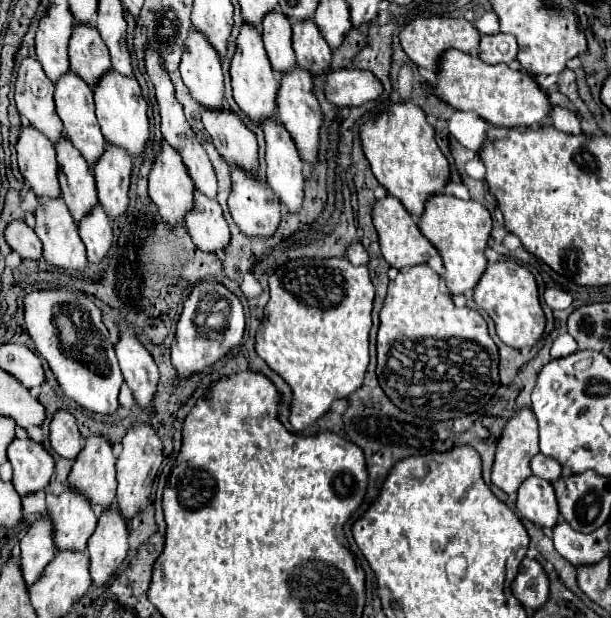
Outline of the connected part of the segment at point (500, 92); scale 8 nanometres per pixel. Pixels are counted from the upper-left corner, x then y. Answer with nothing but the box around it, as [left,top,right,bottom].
[429,49,551,127]

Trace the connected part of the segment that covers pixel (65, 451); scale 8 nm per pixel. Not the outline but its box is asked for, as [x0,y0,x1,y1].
[49,411,83,459]

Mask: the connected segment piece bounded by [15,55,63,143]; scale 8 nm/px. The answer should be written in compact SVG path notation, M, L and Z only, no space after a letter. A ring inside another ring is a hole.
M33 55L25 57L15 79L15 103L19 115L55 143L63 137L63 123L55 113L53 89L55 87L43 73L39 61Z

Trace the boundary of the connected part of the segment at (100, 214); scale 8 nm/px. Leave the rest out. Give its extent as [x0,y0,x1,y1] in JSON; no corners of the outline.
[79,205,113,263]

